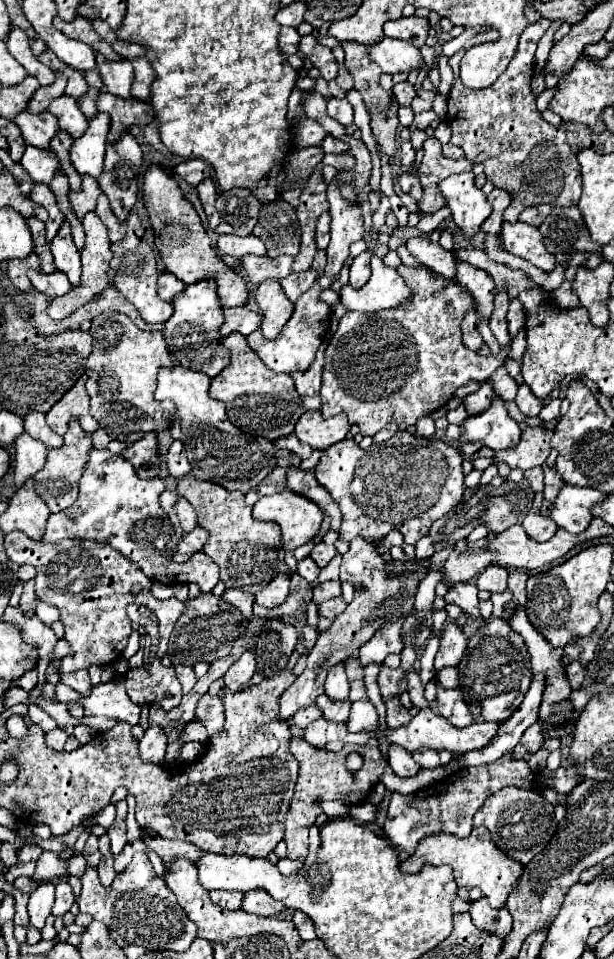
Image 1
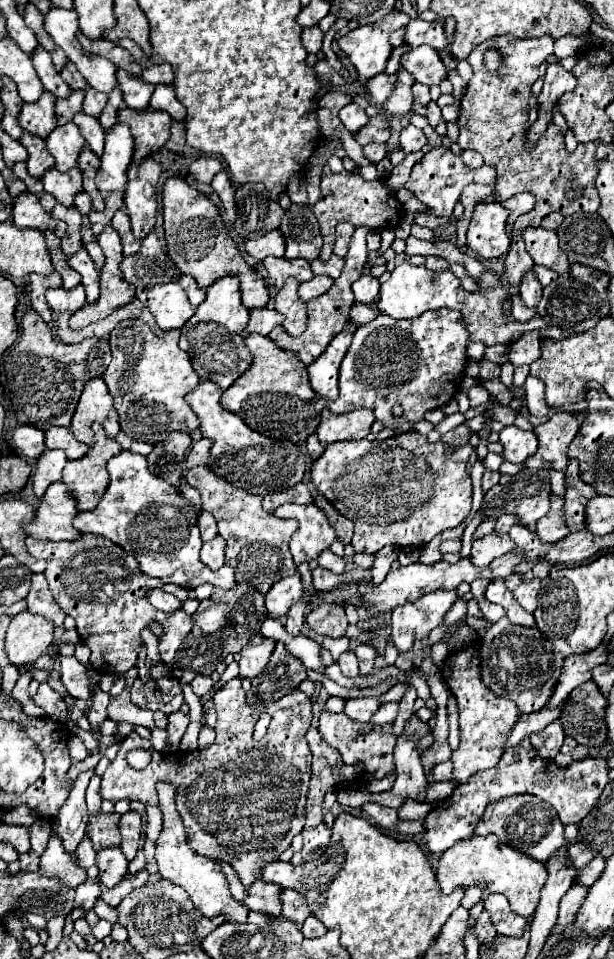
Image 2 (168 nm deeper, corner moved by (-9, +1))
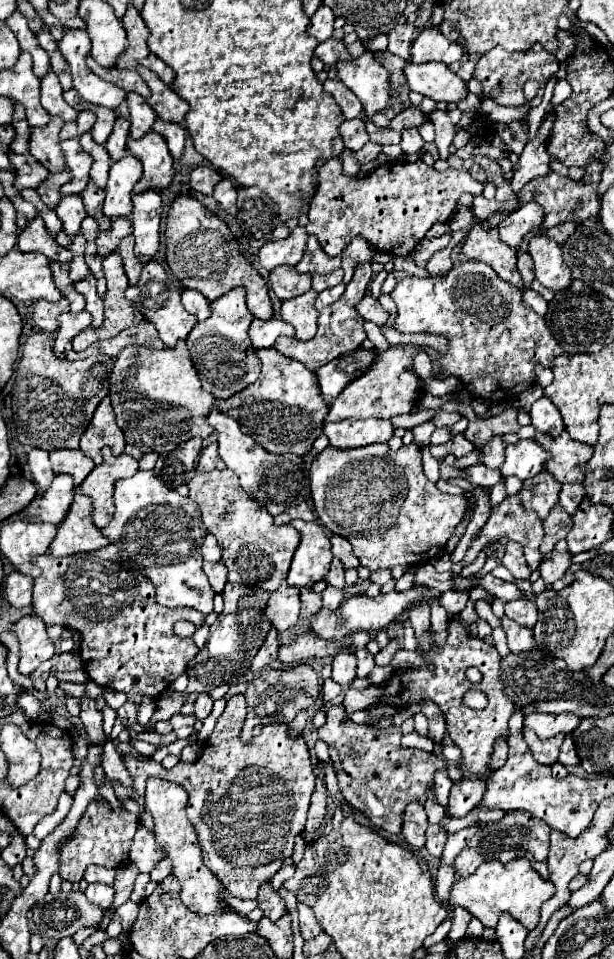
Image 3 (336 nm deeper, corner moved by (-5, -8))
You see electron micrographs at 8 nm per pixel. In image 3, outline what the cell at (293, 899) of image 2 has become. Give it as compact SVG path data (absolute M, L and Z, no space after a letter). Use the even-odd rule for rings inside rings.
M297 903L297 911L299 911L299 929L301 929L303 939L311 939L311 937L315 937L315 935L319 935L319 933L323 931L323 929L319 927L313 911L311 911L307 905Z

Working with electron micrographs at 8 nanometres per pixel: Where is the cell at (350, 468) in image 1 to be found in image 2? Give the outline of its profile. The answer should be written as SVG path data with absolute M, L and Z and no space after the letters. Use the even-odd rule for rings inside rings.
M407 432L387 440L359 440L359 442L335 442L311 466L311 482L317 490L355 524L353 548L357 552L375 554L383 546L413 546L423 548L439 532L457 528L471 512L471 478L467 476L467 460L473 452L469 444L455 448L451 456L445 452L449 446L443 442L429 444L419 432Z

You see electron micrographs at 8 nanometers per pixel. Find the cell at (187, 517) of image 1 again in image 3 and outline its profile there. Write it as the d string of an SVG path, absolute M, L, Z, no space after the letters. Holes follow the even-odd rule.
M207 533L203 545L201 545L201 553L203 553L203 559L205 561L219 561L221 559L221 547L217 545L217 539Z

